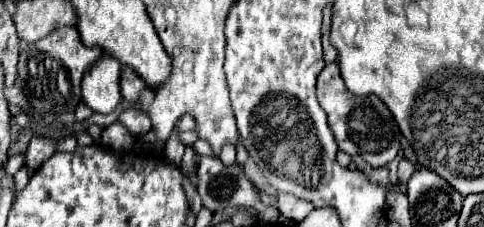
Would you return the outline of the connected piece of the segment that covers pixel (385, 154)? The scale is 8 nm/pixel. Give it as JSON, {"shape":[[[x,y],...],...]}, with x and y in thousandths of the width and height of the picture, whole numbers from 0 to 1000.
{"shape":[[[684,273],[663,308],[659,352],[655,352],[655,423],[659,423],[659,458],[667,467],[667,485],[680,511],[680,564],[692,590],[700,661],[709,661],[725,687],[746,687],[771,740],[800,731],[820,687],[820,661],[829,652],[829,634],[824,634],[829,581],[824,581],[824,555],[820,555],[812,502],[775,414],[738,423],[738,414],[721,405],[705,344],[696,273]]]}

